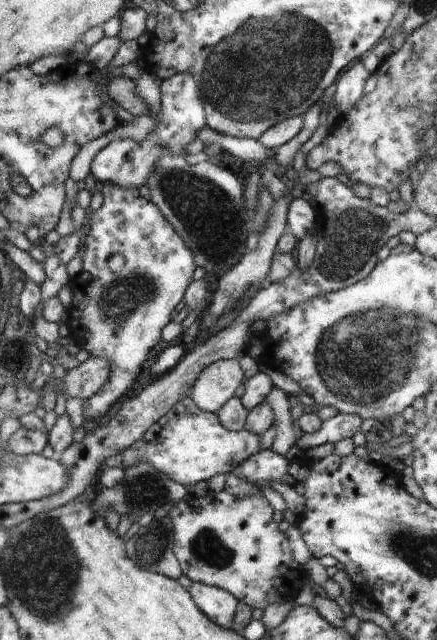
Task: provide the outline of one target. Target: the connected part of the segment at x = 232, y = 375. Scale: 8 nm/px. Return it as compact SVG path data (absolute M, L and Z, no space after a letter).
M219 359L194 380L189 396L201 410L216 413L231 399L241 382L243 370L237 359Z

